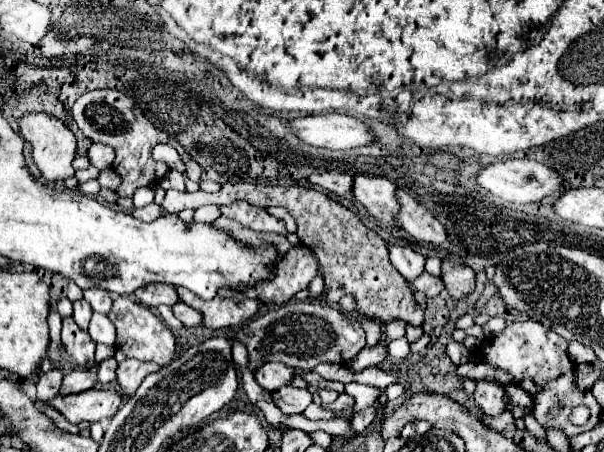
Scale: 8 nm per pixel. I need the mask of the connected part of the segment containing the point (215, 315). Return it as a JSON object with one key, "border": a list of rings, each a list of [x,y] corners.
{"border":[[[176,287],[180,301],[190,305],[202,315],[202,327],[206,329],[228,329],[238,327],[242,321],[252,319],[258,313],[258,299],[246,299],[238,291],[220,287],[216,297],[210,301],[192,295],[184,287]]]}

